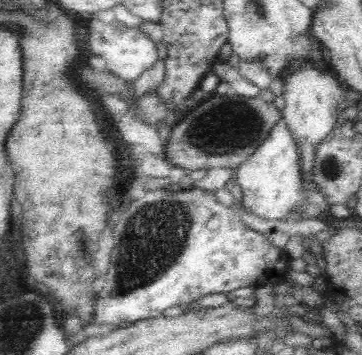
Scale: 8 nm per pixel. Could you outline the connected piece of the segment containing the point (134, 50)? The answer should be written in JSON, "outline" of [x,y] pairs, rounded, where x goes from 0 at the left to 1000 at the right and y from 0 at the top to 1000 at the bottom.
{"outline":[[[249,56],[240,68],[235,124],[240,124],[249,152],[273,158],[285,169],[285,180],[301,203],[356,239],[373,231],[414,186],[423,186],[436,166],[425,118],[395,101],[378,76],[318,56],[296,68],[273,56]]]}

